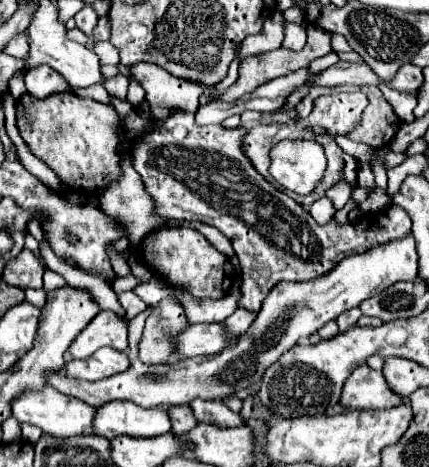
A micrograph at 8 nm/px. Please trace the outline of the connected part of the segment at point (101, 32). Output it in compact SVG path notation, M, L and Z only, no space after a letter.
M101 17L97 27L95 27L95 41L109 41L111 31L109 31L109 17Z

